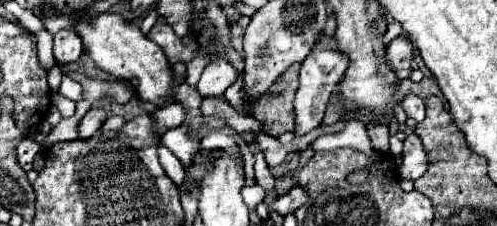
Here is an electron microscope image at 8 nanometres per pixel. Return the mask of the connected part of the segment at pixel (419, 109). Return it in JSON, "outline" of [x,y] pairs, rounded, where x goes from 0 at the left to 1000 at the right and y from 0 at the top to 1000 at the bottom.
{"outline":[[[819,420],[819,429],[811,438],[811,482],[815,482],[819,518],[835,535],[835,553],[855,527],[855,456],[851,456],[851,438],[839,429],[839,420]]]}

